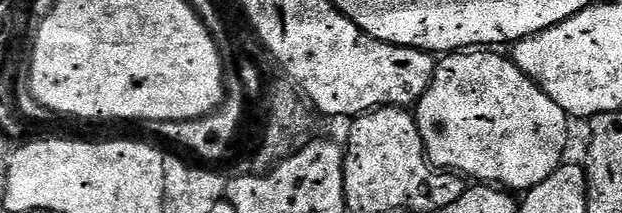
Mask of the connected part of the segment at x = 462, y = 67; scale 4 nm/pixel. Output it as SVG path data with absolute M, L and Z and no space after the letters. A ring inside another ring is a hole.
M474 48L468 52L454 52L444 55L436 63L433 79L427 88L427 92L415 107L415 117L417 119L417 127L419 128L419 136L425 145L425 156L434 167L440 168L445 172L456 172L477 184L492 184L510 192L524 192L535 188L535 184L543 184L543 180L547 180L547 176L551 176L551 172L558 170L566 161L565 149L569 146L569 125L571 125L571 119L568 114L563 112L563 108L559 108L559 104L555 104L555 100L551 100L551 96L544 94L541 91L541 87L536 82L530 80L513 63L512 57L505 55L504 58L501 54L504 53L494 52L489 48Z

